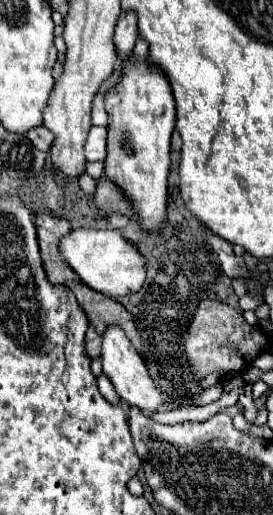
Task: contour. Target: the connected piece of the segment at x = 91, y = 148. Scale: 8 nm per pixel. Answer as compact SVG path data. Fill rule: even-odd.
M92 127L86 139L86 159L88 161L106 161L108 131L106 127Z

